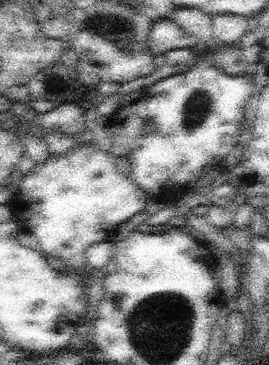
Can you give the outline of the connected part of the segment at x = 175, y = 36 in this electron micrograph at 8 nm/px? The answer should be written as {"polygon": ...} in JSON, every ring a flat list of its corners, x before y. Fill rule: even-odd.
{"polygon":[[161,18,153,21,149,33,149,48,159,59,163,54,177,48,192,47,197,44,197,38,187,34,173,18]]}

